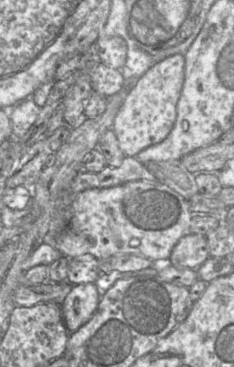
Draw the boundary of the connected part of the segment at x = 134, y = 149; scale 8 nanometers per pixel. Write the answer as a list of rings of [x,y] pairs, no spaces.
[[[174,54],[151,66],[127,93],[117,112],[112,130],[120,149],[126,156],[135,157],[143,149],[162,142],[171,132],[177,115],[185,77],[185,56]]]

